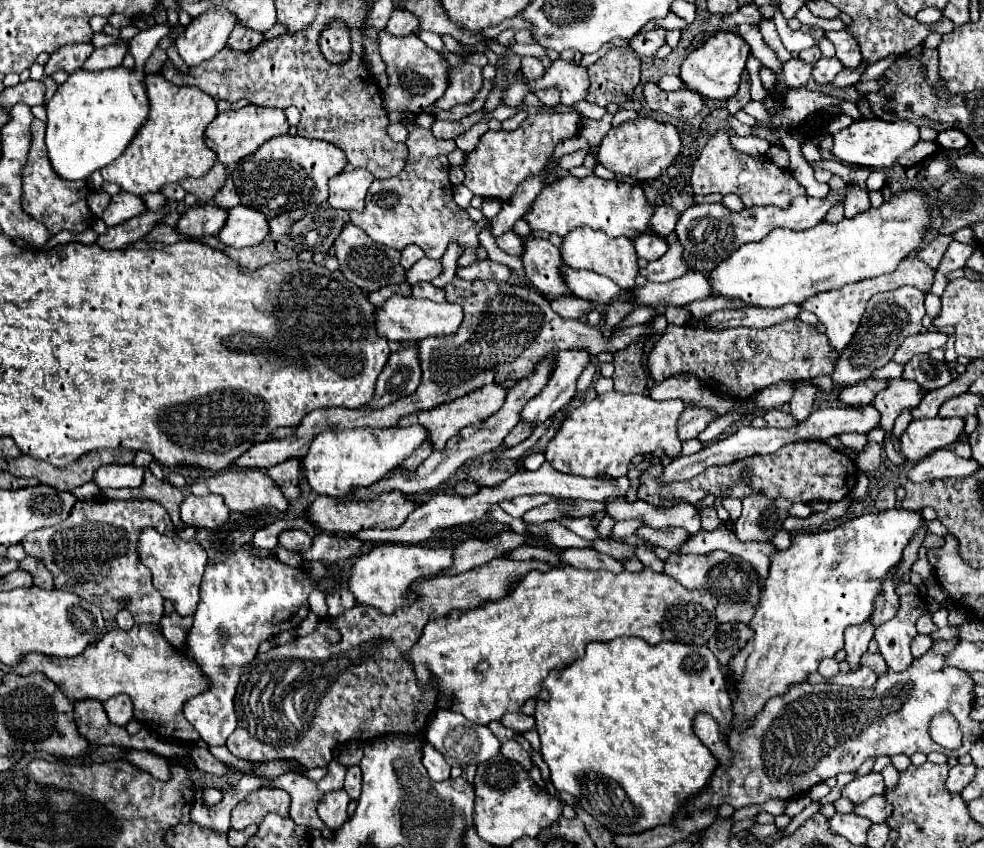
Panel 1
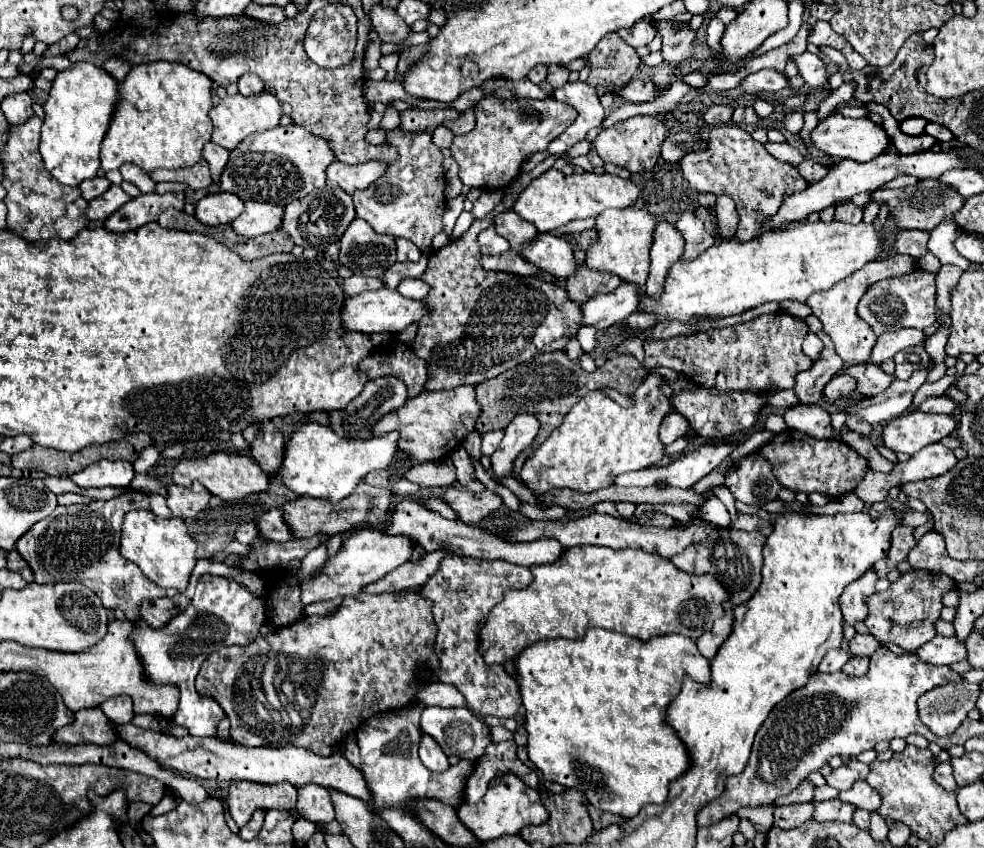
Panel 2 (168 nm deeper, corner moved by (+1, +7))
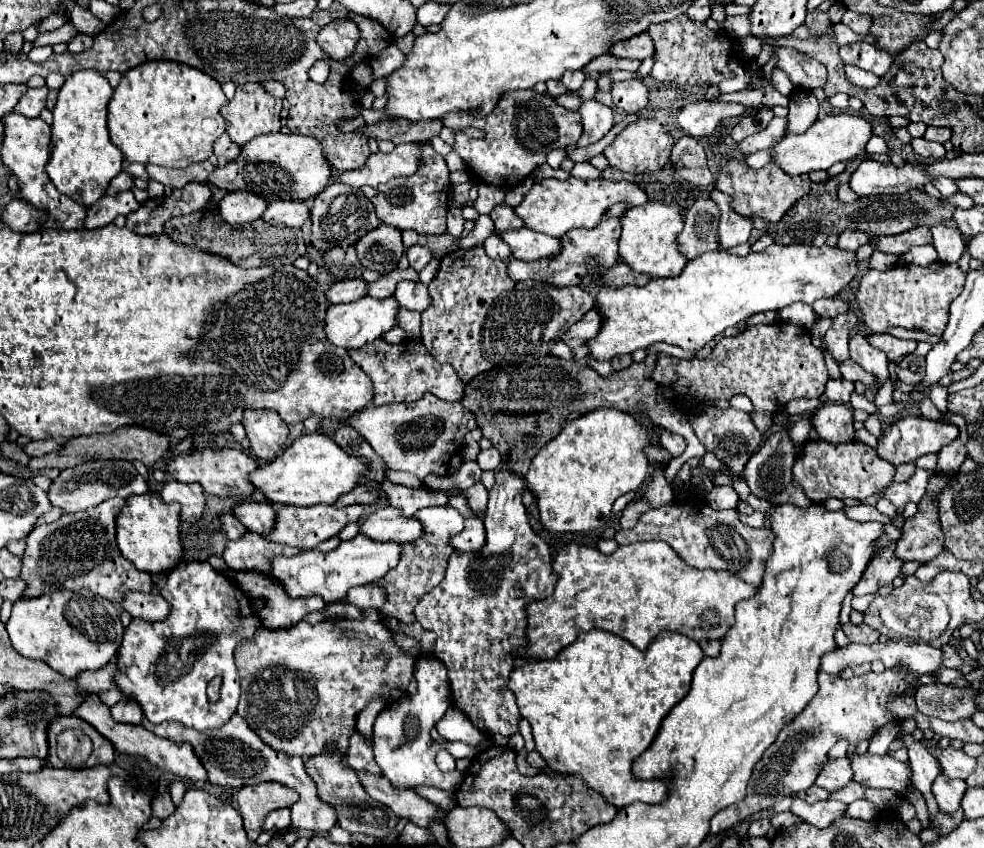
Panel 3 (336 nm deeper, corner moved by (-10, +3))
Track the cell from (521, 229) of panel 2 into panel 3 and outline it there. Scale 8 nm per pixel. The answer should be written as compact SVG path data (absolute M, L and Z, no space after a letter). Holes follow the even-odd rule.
M507 205L495 207L491 211L491 219L493 219L497 231L513 231L513 229L521 229L523 227L521 217L517 217L517 213Z

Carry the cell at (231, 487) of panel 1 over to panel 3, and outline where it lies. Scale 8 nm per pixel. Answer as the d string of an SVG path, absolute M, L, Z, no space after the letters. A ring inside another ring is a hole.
M203 449L195 451L189 455L177 455L171 459L167 465L167 473L173 475L173 479L183 481L183 483L201 483L203 489L211 495L217 497L237 497L237 499L247 499L251 497L257 489L249 481L249 475L255 471L257 461L249 457L245 451L237 449Z

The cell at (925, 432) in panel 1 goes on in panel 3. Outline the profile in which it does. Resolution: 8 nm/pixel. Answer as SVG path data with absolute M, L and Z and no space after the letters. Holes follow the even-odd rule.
M907 415L903 419L899 419L897 423L891 423L883 435L879 437L879 445L877 445L877 453L879 457L891 461L893 465L901 465L901 463L909 463L909 461L915 461L917 457L921 455L927 455L927 453L937 453L941 447L949 445L951 441L955 441L959 437L959 429L951 423L945 423L945 421L927 421L923 417L913 417L913 415Z

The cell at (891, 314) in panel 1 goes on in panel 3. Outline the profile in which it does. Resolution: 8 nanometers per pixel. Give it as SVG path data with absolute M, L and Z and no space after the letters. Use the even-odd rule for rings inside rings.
M933 263L929 267L903 265L889 271L867 271L861 279L855 301L861 309L863 323L873 333L885 333L893 327L925 331L941 337L949 321L949 305L961 293L965 273L957 263Z

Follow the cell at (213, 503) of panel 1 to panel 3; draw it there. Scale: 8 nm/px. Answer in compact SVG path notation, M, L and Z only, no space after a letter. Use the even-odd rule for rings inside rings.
M167 479L161 491L165 503L181 503L181 521L197 521L205 511L205 491L199 483L181 483L175 479Z

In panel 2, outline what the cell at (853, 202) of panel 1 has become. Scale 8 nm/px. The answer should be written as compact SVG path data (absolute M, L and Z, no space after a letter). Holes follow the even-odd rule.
M852 203L848 205L840 205L834 213L834 219L836 221L844 221L844 223L854 223L858 225L862 221L862 207L856 207Z

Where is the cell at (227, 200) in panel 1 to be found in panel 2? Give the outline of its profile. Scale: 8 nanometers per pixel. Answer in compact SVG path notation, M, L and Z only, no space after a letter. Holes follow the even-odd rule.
M216 143L204 145L202 157L204 157L204 159L208 161L208 165L210 165L210 173L212 173L212 181L214 181L214 183L220 181L220 173L222 173L222 169L224 169L226 161L228 161L228 155L230 155L230 151L224 149L224 147L218 147Z

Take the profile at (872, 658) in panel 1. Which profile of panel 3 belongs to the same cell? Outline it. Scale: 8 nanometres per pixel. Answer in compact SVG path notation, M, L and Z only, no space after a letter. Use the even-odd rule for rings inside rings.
M843 625L843 631L847 633L847 637L853 641L853 643L865 643L865 645L871 645L871 643L877 643L879 641L879 633L867 625Z

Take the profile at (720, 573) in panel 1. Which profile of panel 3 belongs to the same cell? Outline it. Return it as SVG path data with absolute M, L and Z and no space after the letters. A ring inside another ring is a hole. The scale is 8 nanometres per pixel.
M683 499L671 507L659 507L643 513L639 523L629 531L617 531L615 541L629 545L637 541L665 541L675 553L693 569L727 569L739 575L753 587L761 585L765 573L765 561L773 553L775 533L771 527L753 529L737 519L737 511L715 511L709 505L699 507L697 499Z

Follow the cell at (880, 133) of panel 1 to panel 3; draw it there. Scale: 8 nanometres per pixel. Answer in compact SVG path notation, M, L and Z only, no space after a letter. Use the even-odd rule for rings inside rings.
M837 113L817 119L805 133L801 135L785 135L773 151L773 161L781 165L783 171L791 175L803 175L815 169L829 169L833 163L847 163L865 153L867 141L873 137L873 125L865 121L861 115L853 113Z

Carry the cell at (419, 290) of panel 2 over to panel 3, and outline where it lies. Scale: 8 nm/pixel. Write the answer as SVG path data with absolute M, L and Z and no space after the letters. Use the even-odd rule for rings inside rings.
M401 281L395 289L395 299L399 299L399 305L411 311L425 311L431 305L431 297L427 287L421 281Z

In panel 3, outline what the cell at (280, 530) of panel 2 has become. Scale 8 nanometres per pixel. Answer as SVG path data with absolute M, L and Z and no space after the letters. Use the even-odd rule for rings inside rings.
M245 501L235 507L233 511L237 519L249 529L259 535L267 535L275 527L275 509L269 503L255 503L255 501Z

